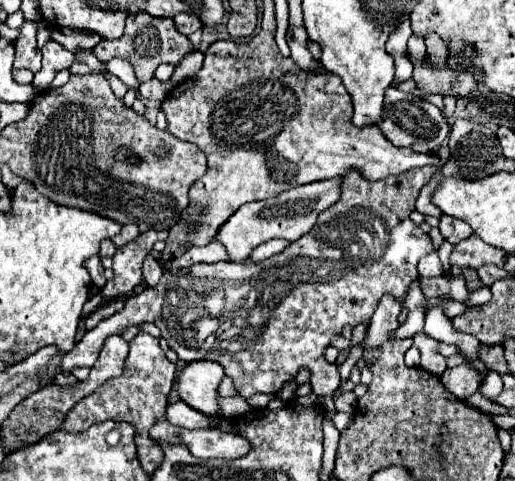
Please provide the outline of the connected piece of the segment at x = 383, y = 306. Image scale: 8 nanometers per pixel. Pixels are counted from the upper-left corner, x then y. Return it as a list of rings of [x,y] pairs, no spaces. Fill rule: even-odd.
[[[385,293],[371,317],[371,327],[367,333],[369,337],[363,347],[375,347],[381,341],[385,341],[397,329],[397,317],[401,311],[403,311],[403,303],[399,303],[397,297]]]

